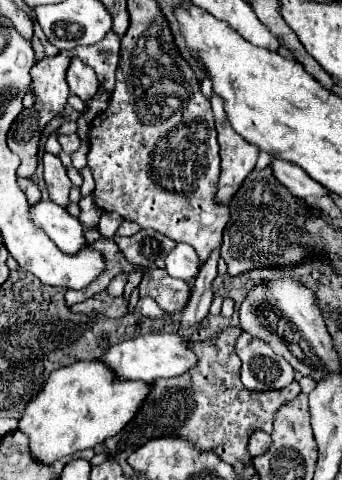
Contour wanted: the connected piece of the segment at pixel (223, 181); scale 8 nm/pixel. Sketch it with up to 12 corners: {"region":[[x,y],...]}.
{"region":[[212,94],[222,170],[216,200],[228,204],[252,172],[258,148],[232,132]]}

